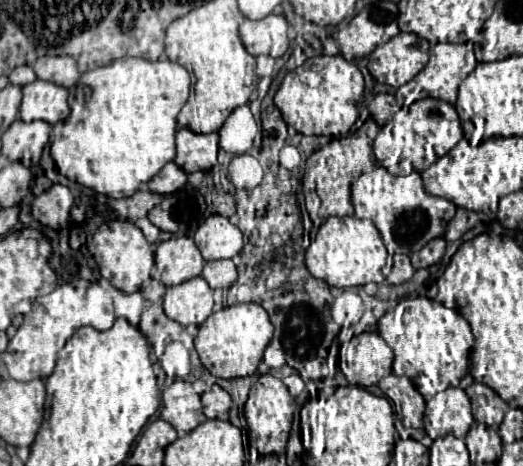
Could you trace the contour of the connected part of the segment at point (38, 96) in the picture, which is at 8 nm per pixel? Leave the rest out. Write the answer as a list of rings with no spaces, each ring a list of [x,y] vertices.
[[[36,79],[34,83],[22,87],[22,95],[24,95],[20,105],[22,121],[42,119],[50,125],[56,125],[58,121],[64,121],[70,115],[66,87]]]

